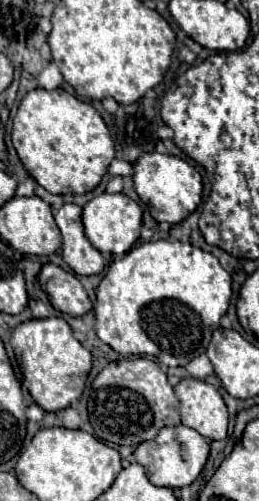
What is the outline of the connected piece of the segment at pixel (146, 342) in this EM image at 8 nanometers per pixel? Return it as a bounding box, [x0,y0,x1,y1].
[94,241,232,367]

